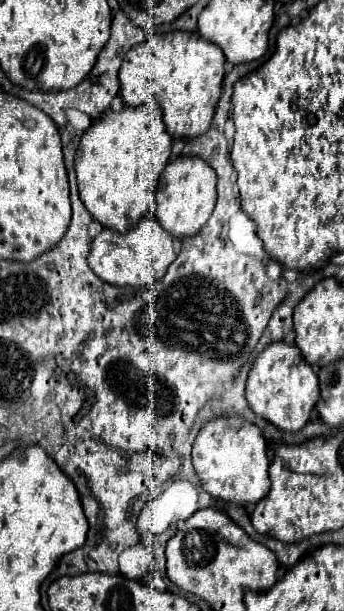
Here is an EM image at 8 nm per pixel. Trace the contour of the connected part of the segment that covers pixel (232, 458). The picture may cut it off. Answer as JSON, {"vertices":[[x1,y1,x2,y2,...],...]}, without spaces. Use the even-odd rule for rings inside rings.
{"vertices":[[220,416,202,426,192,444,192,466,202,488,218,500,230,504,256,504,270,490,266,440,258,426,240,416]]}

